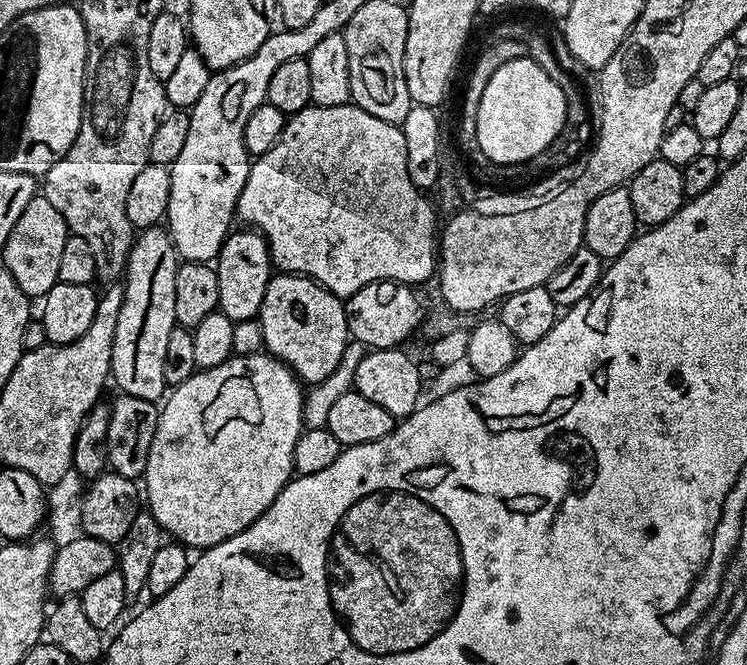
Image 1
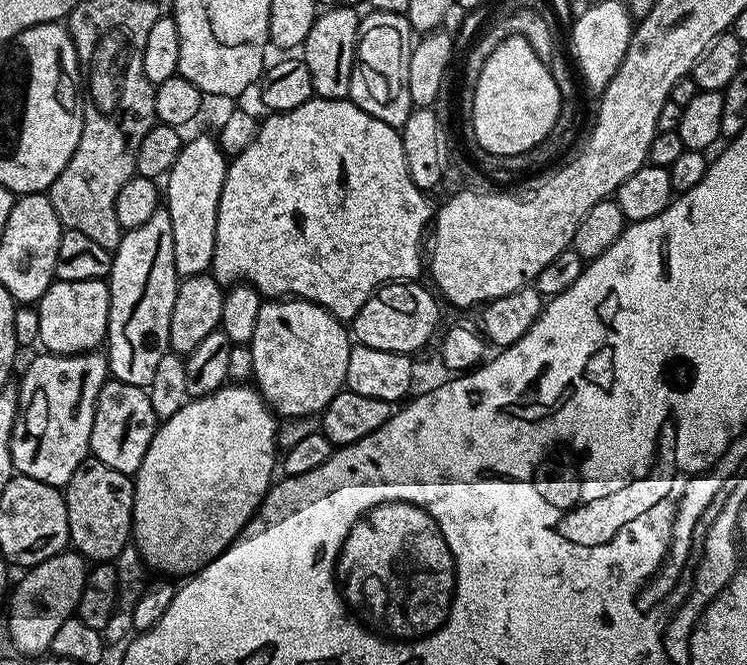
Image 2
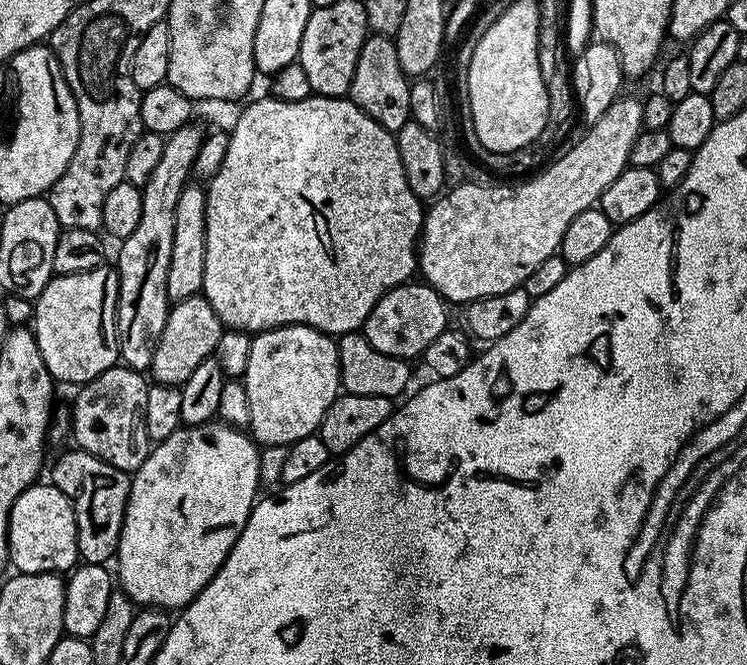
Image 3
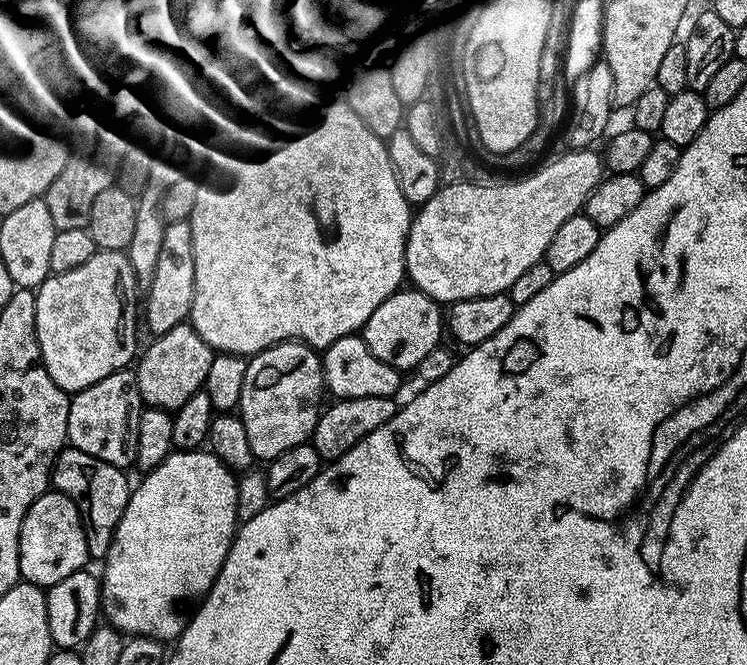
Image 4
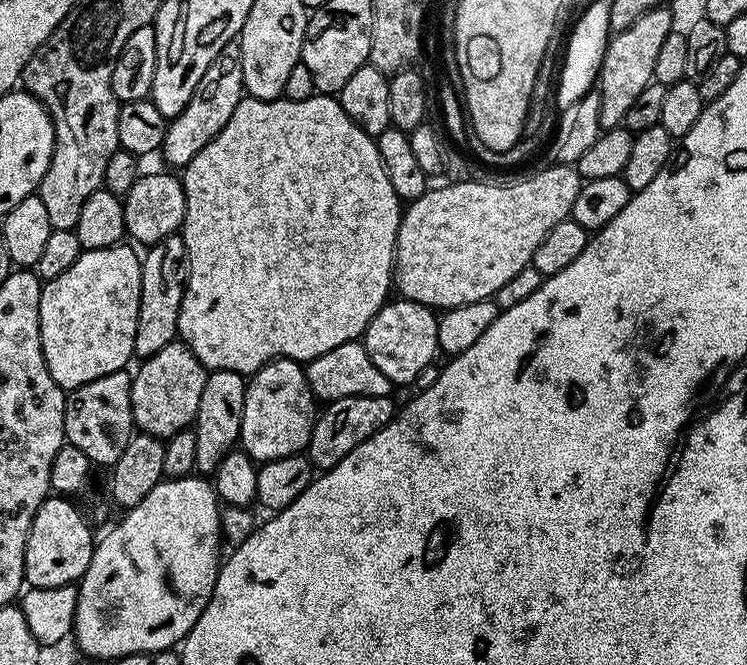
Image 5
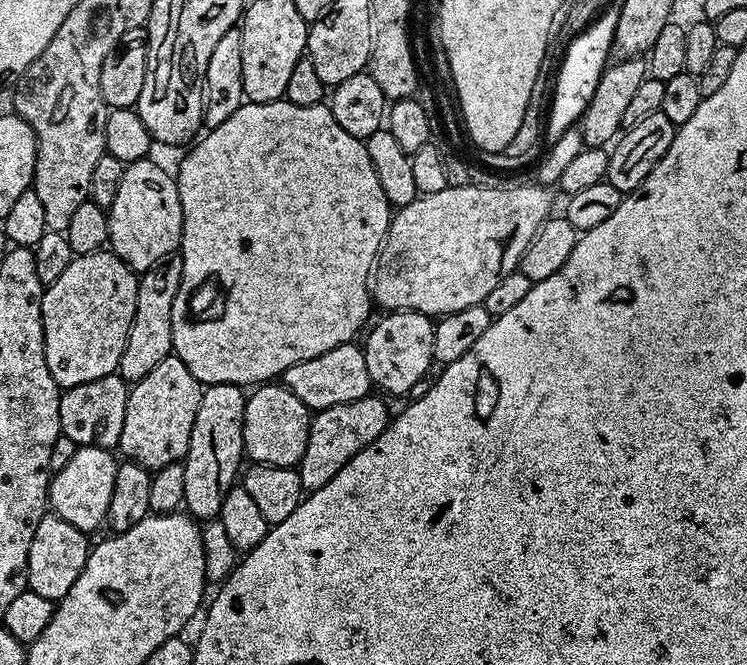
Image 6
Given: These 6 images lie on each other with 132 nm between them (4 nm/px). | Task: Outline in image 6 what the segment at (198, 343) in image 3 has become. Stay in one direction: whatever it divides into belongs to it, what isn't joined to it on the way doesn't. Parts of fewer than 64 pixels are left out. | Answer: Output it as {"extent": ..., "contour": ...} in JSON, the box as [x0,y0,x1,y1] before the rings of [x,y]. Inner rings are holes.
{"extent":[119,354,204,470],"contour":[[[174,354],[162,358],[146,378],[135,381],[128,389],[119,455],[149,470],[183,461],[188,455],[190,434],[194,430],[194,418],[203,393],[204,388],[194,374],[186,370],[186,362]]]}

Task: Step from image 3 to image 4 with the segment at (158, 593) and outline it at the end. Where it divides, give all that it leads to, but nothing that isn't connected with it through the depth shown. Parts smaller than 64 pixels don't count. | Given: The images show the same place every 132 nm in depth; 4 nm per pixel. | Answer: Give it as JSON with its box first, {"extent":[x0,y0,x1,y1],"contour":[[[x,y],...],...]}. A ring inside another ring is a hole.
{"extent":[102,450,238,642],"contour":[[[173,450],[143,478],[145,480],[137,488],[135,485],[131,489],[110,550],[102,561],[102,616],[129,637],[151,636],[153,640],[172,642],[183,634],[193,615],[194,605],[212,589],[236,537],[238,476],[210,450]]]}

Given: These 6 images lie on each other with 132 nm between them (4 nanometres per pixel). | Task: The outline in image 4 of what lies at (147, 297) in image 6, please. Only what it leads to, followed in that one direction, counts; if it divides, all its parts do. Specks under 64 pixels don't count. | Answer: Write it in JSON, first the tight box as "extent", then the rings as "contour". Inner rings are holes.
{"extent":[142,220,194,337],"contour":[[[187,220],[165,223],[162,234],[162,251],[154,265],[154,278],[146,285],[148,298],[142,302],[142,320],[148,323],[153,337],[174,330],[174,326],[185,323],[191,317],[194,302],[194,246]]]}

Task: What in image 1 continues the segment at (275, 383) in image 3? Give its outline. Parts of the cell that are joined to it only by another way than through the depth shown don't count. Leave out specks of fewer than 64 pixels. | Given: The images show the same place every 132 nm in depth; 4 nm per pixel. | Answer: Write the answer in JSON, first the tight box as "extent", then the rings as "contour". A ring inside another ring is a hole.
{"extent":[258,274,350,385],"contour":[[[276,274],[268,281],[258,317],[267,355],[281,360],[305,385],[330,378],[350,342],[344,300],[310,276]]]}

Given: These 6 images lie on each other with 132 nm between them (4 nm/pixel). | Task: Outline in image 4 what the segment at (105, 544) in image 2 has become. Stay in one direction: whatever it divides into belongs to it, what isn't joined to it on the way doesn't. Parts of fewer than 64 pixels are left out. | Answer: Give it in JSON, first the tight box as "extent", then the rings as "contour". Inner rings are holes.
{"extent":[51,446,128,561],"contour":[[[65,446],[56,455],[51,487],[74,502],[80,521],[84,523],[88,555],[93,561],[103,561],[110,550],[116,527],[128,505],[128,475],[125,469],[110,466],[110,462],[102,462],[102,458],[94,458],[94,454],[82,454],[82,450],[71,446]]]}

